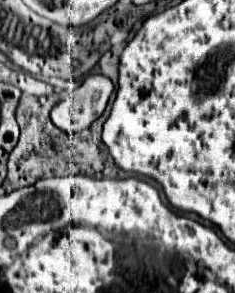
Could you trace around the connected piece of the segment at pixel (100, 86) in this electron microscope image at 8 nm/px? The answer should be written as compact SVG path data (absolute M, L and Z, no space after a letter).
M88 75L74 91L64 91L60 103L52 109L52 123L74 135L88 129L106 109L114 85L104 75Z

